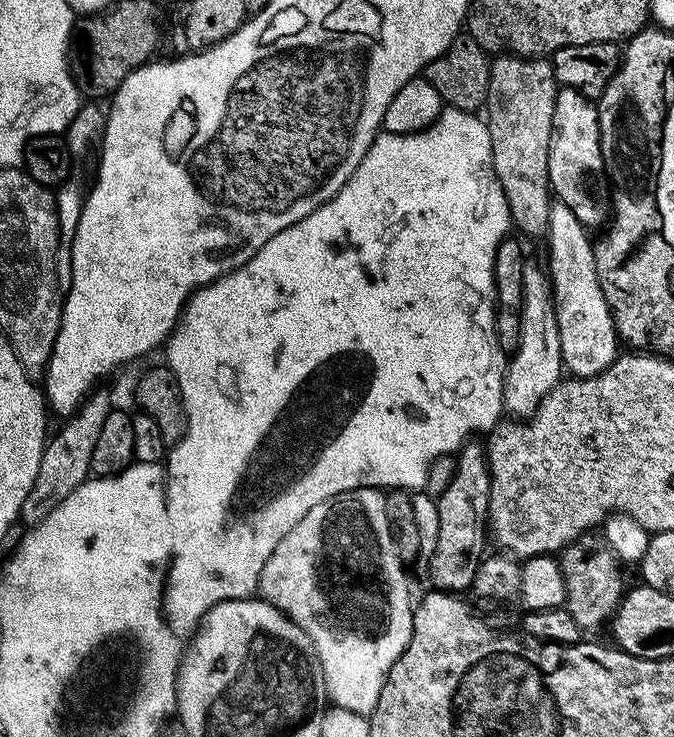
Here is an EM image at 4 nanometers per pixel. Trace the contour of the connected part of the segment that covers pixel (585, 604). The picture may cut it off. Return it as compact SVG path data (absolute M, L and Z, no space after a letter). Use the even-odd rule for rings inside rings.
M603 535L579 536L573 544L564 547L559 553L558 561L565 580L566 609L573 615L577 624L607 625L619 610L620 603L626 595L626 587L624 588L625 569L622 567L622 562L614 555Z

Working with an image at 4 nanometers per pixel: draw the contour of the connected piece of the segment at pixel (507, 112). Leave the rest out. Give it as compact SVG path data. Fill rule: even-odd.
M500 54L490 64L490 86L488 87L488 98L486 101L486 123L490 130L490 146L492 147L492 165L494 174L498 178L498 186L502 188L502 194L508 203L508 210L512 215L515 231L525 232L528 236L543 237L548 230L548 209L550 207L550 185L548 182L548 147L550 146L550 134L552 133L552 119L554 118L554 102L558 85L554 78L551 63L544 58L529 58L526 56L513 56L511 54Z

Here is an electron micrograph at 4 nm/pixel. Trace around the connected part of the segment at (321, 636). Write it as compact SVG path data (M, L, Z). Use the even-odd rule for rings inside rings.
M338 496L318 502L274 546L274 554L264 567L258 589L259 595L275 608L283 608L296 624L310 634L314 650L320 659L324 685L328 691L329 701L335 707L354 710L368 716L376 708L382 686L400 655L406 650L412 633L412 614L414 599L408 589L408 576L404 573L405 561L400 559L394 546L394 538L386 530L380 532L344 532L353 524L364 528L368 520L364 516L352 516L344 512L345 501Z

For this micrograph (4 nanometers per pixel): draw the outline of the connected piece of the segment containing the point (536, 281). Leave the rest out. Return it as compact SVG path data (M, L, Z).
M532 262L525 263L522 274L522 306L520 307L520 333L515 352L503 369L503 407L516 418L527 418L539 406L542 398L562 379L560 363L560 335L556 321L556 306L552 303L552 290L545 269Z

